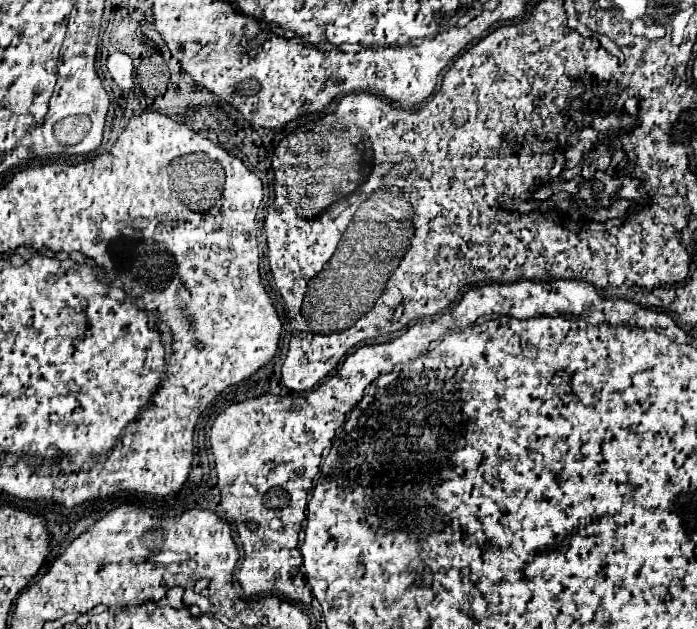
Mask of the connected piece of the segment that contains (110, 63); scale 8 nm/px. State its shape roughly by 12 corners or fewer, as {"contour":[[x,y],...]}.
{"contour":[[111,52],[107,70],[123,90],[133,86],[133,60]]}

